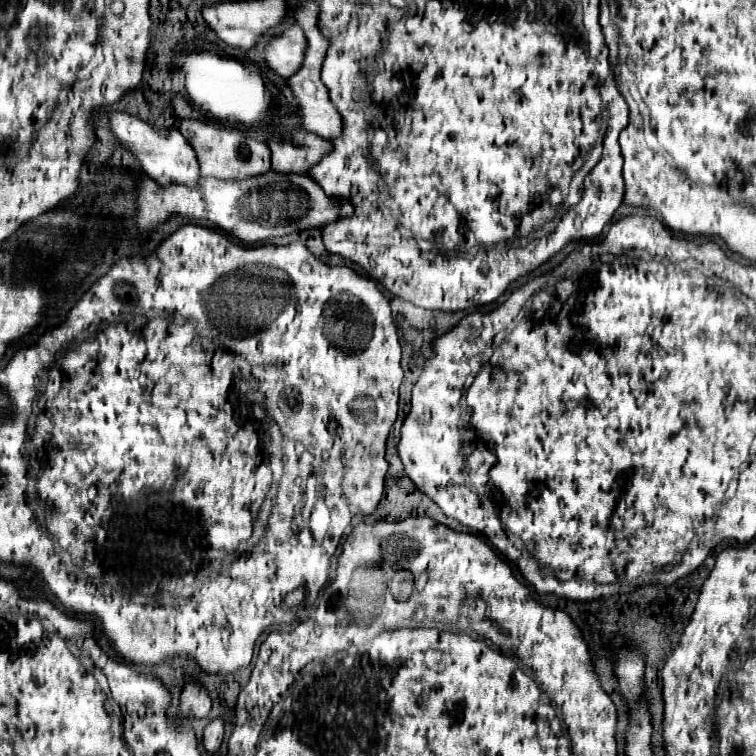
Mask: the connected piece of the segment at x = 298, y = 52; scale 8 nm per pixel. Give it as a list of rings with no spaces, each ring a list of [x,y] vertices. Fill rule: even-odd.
[[[295,24],[275,32],[265,48],[267,66],[281,78],[289,78],[301,66],[305,54],[303,30]]]

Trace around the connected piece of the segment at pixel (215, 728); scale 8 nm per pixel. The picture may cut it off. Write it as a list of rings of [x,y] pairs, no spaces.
[[[215,718],[203,732],[203,748],[213,754],[219,750],[221,742],[223,742],[223,718]]]

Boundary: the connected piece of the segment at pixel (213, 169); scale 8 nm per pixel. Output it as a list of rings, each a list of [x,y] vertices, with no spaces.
[[[181,120],[177,128],[193,146],[203,176],[213,176],[219,180],[243,180],[259,176],[271,168],[271,154],[267,150],[267,144],[259,140],[253,140],[249,136],[243,136],[227,128],[215,128],[199,120]]]

